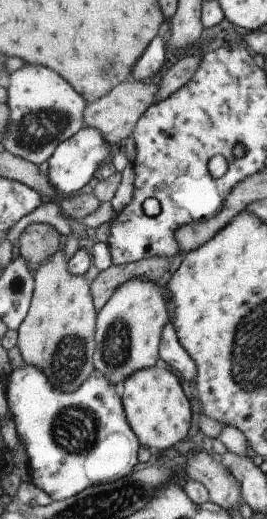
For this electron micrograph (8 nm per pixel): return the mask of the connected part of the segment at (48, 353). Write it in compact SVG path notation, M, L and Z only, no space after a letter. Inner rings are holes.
M61 250L53 252L34 271L34 288L29 309L19 324L16 347L25 364L38 367L57 387L64 392L73 391L93 371L92 353L94 350L94 321L96 311L91 304L90 284L83 276L72 274L68 270L69 259Z

